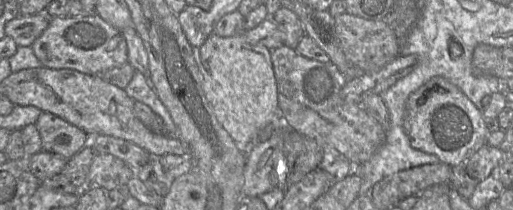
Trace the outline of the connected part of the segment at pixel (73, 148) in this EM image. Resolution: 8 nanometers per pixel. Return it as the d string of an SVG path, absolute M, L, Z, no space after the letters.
M41 112L35 124L46 152L69 159L88 145L88 135L83 130L50 112Z

